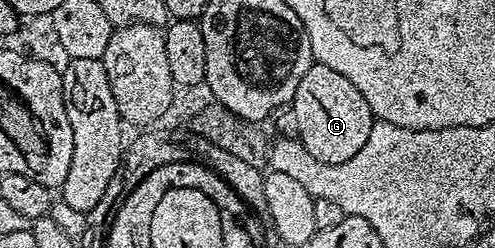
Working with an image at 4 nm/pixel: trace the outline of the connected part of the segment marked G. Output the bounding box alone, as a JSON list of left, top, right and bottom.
[290,62,374,165]

